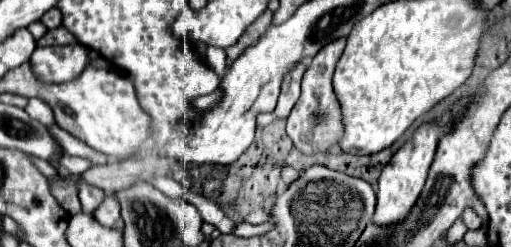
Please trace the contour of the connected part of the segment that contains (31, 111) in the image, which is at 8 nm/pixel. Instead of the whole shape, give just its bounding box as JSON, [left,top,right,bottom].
[24,98,56,130]

